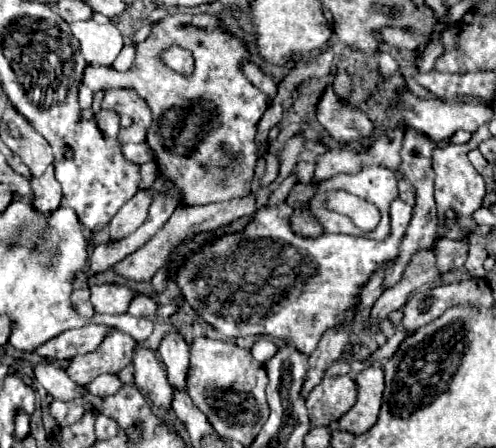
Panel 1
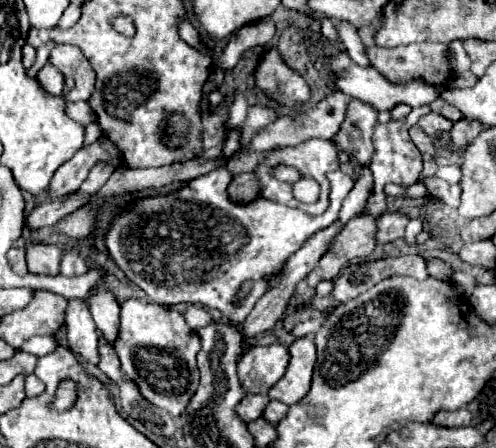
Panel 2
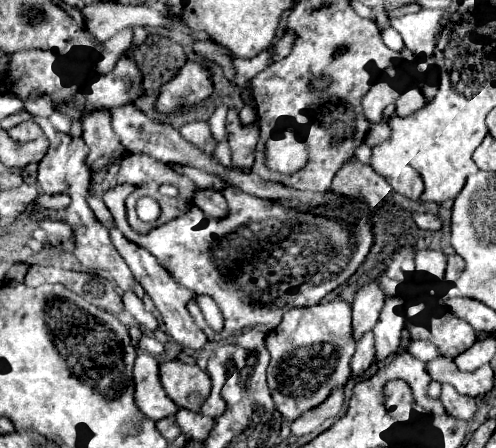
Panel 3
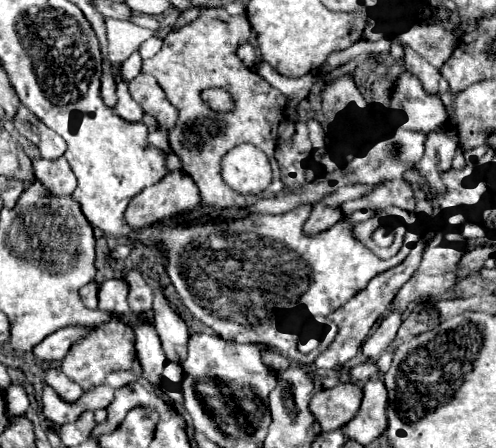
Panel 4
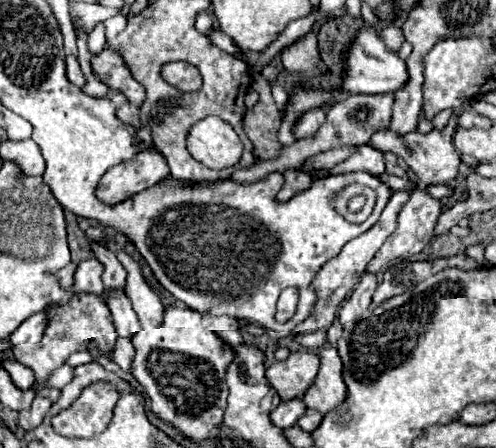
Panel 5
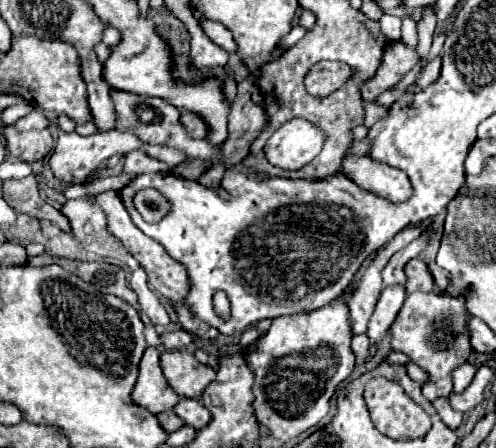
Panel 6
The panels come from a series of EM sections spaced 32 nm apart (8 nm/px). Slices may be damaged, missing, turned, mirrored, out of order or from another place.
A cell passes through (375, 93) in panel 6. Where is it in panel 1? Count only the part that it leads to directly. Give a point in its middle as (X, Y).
(121, 100)

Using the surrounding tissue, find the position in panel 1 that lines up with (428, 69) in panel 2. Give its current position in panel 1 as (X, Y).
(486, 94)

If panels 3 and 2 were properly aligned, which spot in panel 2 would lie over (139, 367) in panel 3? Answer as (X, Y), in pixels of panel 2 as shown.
(310, 353)

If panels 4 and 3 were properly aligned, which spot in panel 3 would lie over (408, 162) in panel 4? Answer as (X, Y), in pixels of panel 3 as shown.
(124, 136)

